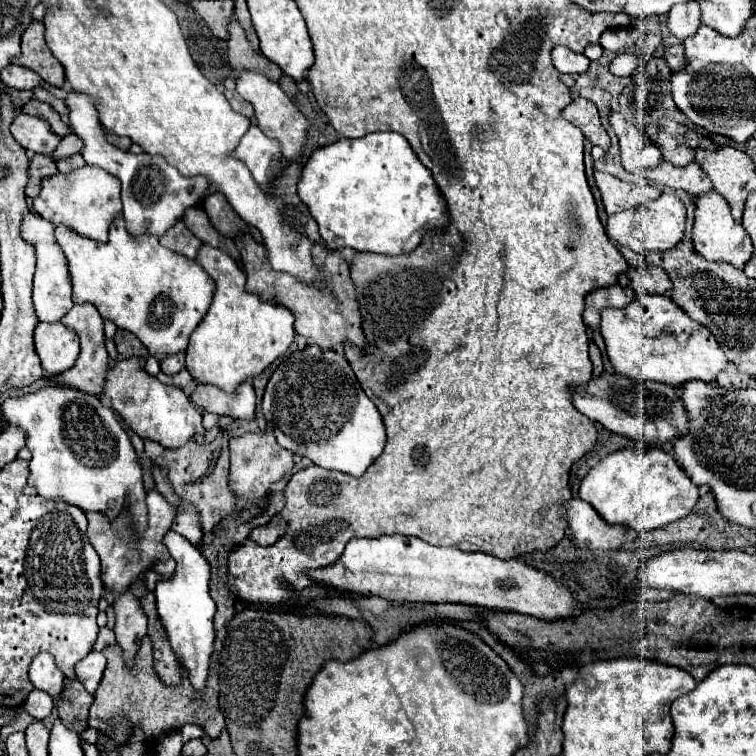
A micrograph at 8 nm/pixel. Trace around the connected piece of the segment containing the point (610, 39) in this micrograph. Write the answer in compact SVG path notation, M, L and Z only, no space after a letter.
M621 28L621 30L609 30L601 36L599 44L605 50L613 50L613 52L621 52L627 50L631 46L635 46L641 38L641 32L637 28Z

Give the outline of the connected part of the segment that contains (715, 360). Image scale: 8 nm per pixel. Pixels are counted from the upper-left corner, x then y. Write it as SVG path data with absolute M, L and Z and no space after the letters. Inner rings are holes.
M647 294L641 300L633 300L623 310L605 308L601 334L615 372L631 380L655 380L681 388L689 380L715 382L717 374L729 364L711 330L691 320L667 296Z

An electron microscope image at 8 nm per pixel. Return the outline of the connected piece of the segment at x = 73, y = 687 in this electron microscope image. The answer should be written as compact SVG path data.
M65 680L63 692L57 700L57 712L59 712L61 722L69 730L81 734L89 728L87 720L89 720L91 704L93 704L93 696L83 688L81 682Z

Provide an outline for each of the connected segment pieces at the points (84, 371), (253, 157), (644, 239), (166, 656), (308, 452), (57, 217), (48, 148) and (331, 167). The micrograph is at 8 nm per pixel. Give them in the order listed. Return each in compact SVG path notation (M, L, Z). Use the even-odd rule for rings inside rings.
M75 304L63 318L63 324L69 324L69 328L75 328L75 332L81 338L81 354L77 358L77 362L61 372L59 376L51 376L53 382L57 384L71 384L73 388L83 388L83 392L91 392L91 394L101 394L101 386L103 386L103 372L109 366L109 356L105 350L105 336L103 336L103 318L99 316L97 308L93 304Z
M251 126L241 138L235 156L243 158L259 186L269 186L277 176L277 172L271 170L271 162L281 158L281 146L275 138L265 136L259 126Z
M663 192L659 198L647 202L639 208L627 208L617 214L611 214L607 218L605 232L619 246L633 248L639 254L649 252L649 250L667 250L667 248L673 248L673 244L679 244L679 240L683 240L685 206L675 194Z
M149 592L141 598L143 610L149 618L149 632L147 636L153 640L153 648L155 648L155 670L161 676L161 680L165 684L179 684L181 676L179 676L179 662L175 658L175 652L171 650L171 644L167 640L167 634L163 632L163 626L159 622L157 610L155 610L155 596Z
M307 346L281 362L267 382L263 414L283 448L307 456L327 470L363 476L385 446L385 426L379 410L361 390L347 358L333 350L323 352Z
M83 166L67 174L59 172L55 176L43 178L41 194L33 200L33 208L55 226L67 224L75 228L75 232L79 232L81 236L89 236L93 240L107 240L107 228L113 216L121 210L119 190L121 184L111 174L95 166Z
M23 112L15 116L11 124L11 134L25 150L45 156L51 156L51 152L57 148L61 140L61 136L51 132L51 126L45 120Z
M373 132L357 140L341 138L329 146L315 150L303 168L297 184L299 198L309 206L319 224L319 234L327 248L353 248L375 254L409 254L431 230L441 230L449 224L449 208L433 178L433 172L421 164L409 142L397 132Z

